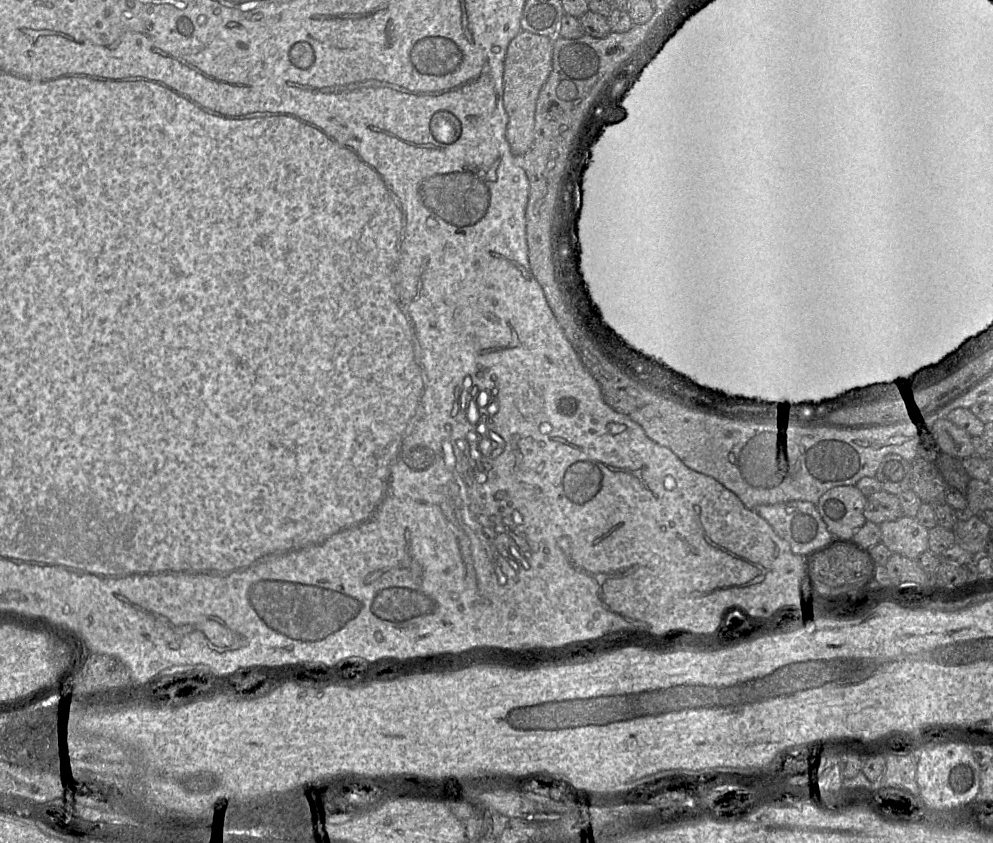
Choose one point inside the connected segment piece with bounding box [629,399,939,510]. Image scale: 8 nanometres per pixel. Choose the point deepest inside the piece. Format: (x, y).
(761, 464)

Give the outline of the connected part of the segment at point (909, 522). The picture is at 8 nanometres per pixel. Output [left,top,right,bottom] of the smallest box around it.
[879,515,928,560]

